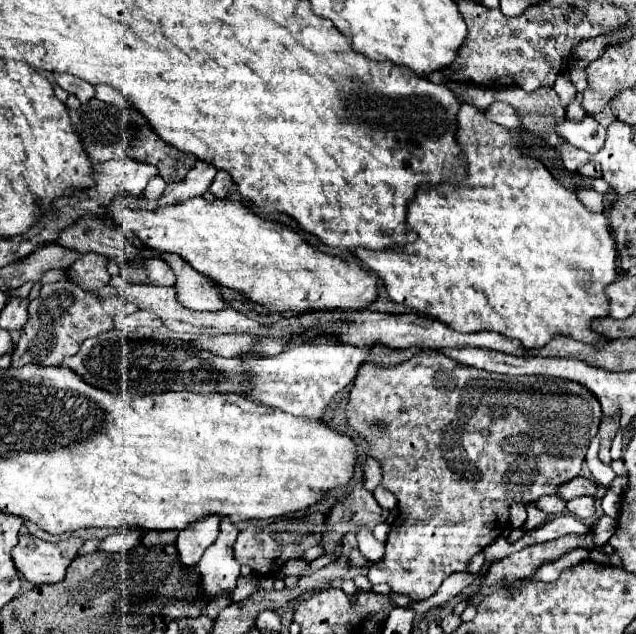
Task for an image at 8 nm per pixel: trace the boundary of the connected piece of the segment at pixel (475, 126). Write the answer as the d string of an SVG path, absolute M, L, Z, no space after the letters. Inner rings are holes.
M462 106L460 112L458 112L458 142L464 150L464 158L468 162L468 178L466 178L466 184L456 188L452 184L440 184L440 186L434 186L434 188L422 188L416 198L408 204L408 218L406 218L406 224L410 230L414 230L418 234L416 242L412 244L406 244L404 248L398 248L398 250L356 250L354 256L360 258L360 262L372 270L386 286L388 290L388 296L398 302L398 304L404 304L420 314L426 314L426 316L432 316L436 320L440 320L442 324L458 330L458 332L480 332L480 330L492 330L492 332L498 332L498 334L504 334L506 338L516 338L520 340L520 344L526 348L526 350L532 350L532 348L542 348L550 342L550 338L554 338L556 334L562 334L562 336L570 336L574 340L580 340L580 342L586 342L590 346L602 346L604 342L608 342L608 338L604 338L602 334L596 334L592 330L592 320L596 318L608 318L610 316L610 300L606 296L606 286L616 282L616 278L620 276L620 270L616 268L616 242L610 234L610 222L606 216L602 214L592 214L586 210L586 206L576 198L576 194L572 194L568 188L564 188L562 184L558 184L554 180L554 176L540 164L540 160L536 158L530 158L526 154L522 154L516 146L516 136L500 126L500 124L494 124L490 122L480 110L476 110L474 106Z

